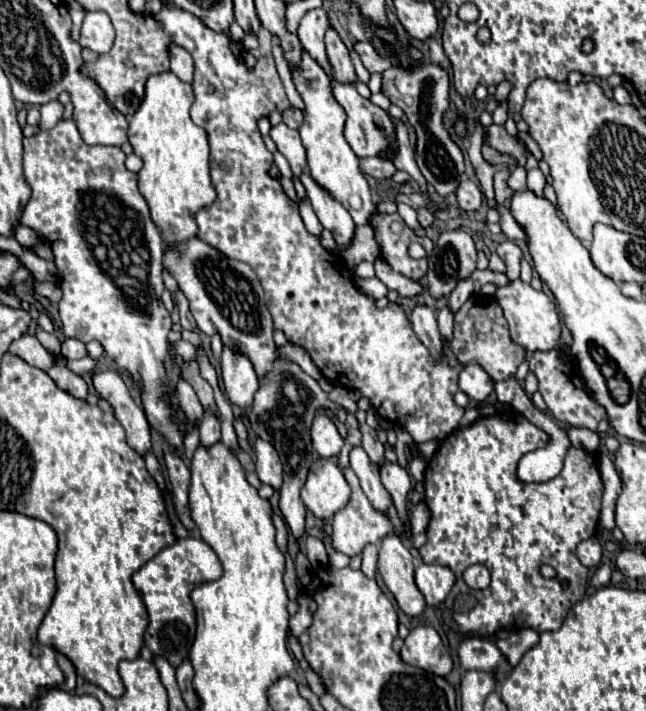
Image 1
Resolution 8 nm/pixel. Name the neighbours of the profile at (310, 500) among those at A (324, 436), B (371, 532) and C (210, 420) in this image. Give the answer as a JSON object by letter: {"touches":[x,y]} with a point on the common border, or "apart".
{"A":{"touches":[327,458]},"B":{"touches":[350,494]},"C":"apart"}

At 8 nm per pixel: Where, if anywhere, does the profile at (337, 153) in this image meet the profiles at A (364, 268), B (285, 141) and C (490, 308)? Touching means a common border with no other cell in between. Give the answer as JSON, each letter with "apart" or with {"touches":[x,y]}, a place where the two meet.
{"A":"apart","B":{"touches":[304,148]},"C":"apart"}

